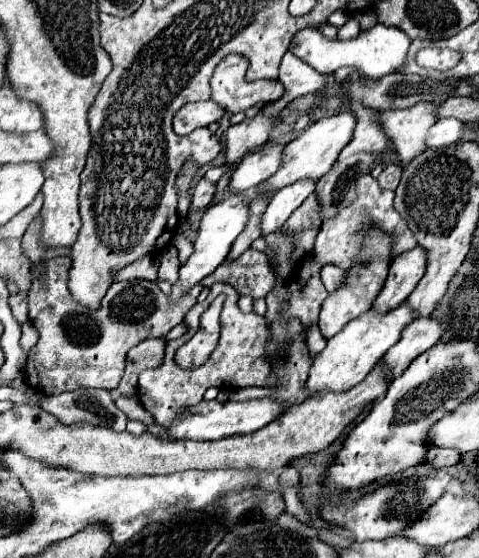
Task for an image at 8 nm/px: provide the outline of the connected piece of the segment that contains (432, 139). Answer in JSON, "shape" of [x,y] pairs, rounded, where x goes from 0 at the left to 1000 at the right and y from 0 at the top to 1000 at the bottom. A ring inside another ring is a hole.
{"shape":[[[950,210],[916,213],[900,235],[891,235],[891,263],[933,263],[950,260],[967,242],[967,217]]]}

